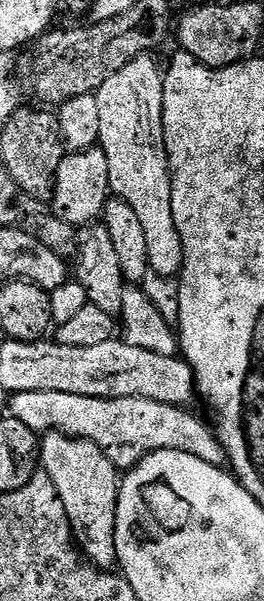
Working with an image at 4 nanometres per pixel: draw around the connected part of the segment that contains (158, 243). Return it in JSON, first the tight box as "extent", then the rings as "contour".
{"extent":[95,53,184,276],"contour":[[[145,53],[134,57],[110,81],[106,81],[95,91],[98,101],[98,146],[106,153],[110,161],[111,194],[126,201],[134,208],[134,213],[142,221],[146,241],[150,245],[150,268],[160,275],[179,276],[184,267],[184,246],[182,237],[178,237],[178,225],[174,225],[174,205],[172,204],[172,170],[168,168],[168,150],[164,144],[164,76],[162,67]]]}

